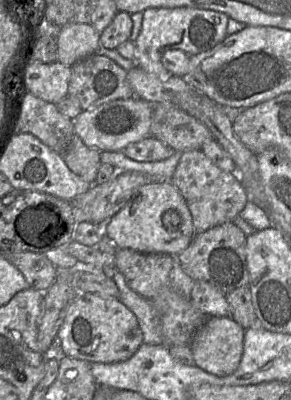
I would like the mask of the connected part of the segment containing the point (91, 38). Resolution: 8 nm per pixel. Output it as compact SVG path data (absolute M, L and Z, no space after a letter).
M70 23L60 28L56 42L57 61L71 67L97 52L100 33L91 24Z

